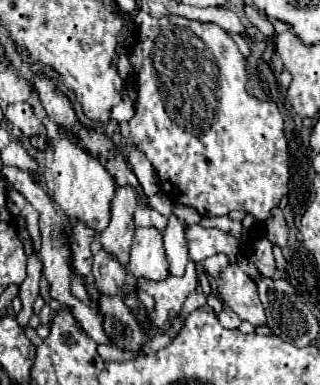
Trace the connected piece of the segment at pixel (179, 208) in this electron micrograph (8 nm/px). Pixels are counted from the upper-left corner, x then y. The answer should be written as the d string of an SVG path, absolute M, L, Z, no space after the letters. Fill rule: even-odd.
M174 205L172 213L174 213L174 215L178 215L186 225L192 225L192 223L198 223L198 221L200 221L198 211L196 211L196 209L192 209L192 207L186 207L186 205Z

